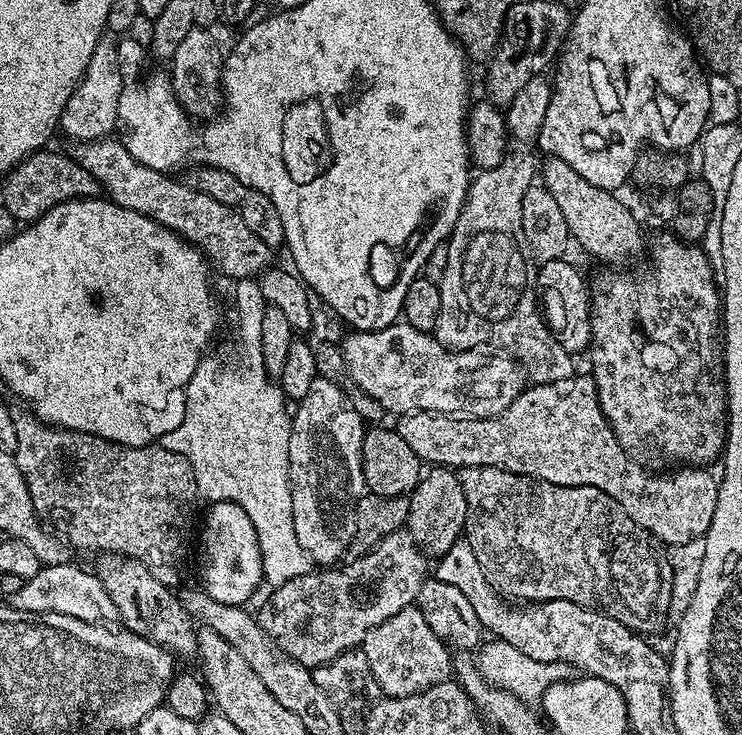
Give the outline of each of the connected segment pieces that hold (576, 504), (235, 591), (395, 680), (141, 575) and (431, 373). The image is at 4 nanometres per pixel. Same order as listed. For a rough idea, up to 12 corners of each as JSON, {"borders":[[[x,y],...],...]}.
{"borders":[[[461,468],[463,539],[512,602],[580,601],[631,518],[594,486]],[[209,503],[198,532],[202,591],[247,605],[264,571],[254,522]],[[415,606],[374,626],[362,649],[387,696],[453,675],[449,645]],[[105,552],[94,574],[127,631],[197,655],[183,599],[142,562]],[[403,322],[342,340],[388,414],[484,420],[526,387],[511,356]]]}

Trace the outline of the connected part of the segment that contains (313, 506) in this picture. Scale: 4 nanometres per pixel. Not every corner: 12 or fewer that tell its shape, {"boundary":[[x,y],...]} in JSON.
{"boundary":[[316,376],[292,416],[298,546],[332,566],[356,537],[366,422]]}

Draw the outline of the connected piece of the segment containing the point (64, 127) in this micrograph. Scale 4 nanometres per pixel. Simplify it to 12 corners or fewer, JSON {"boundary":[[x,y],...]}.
{"boundary":[[101,38],[60,115],[72,142],[116,132],[126,77]]}

